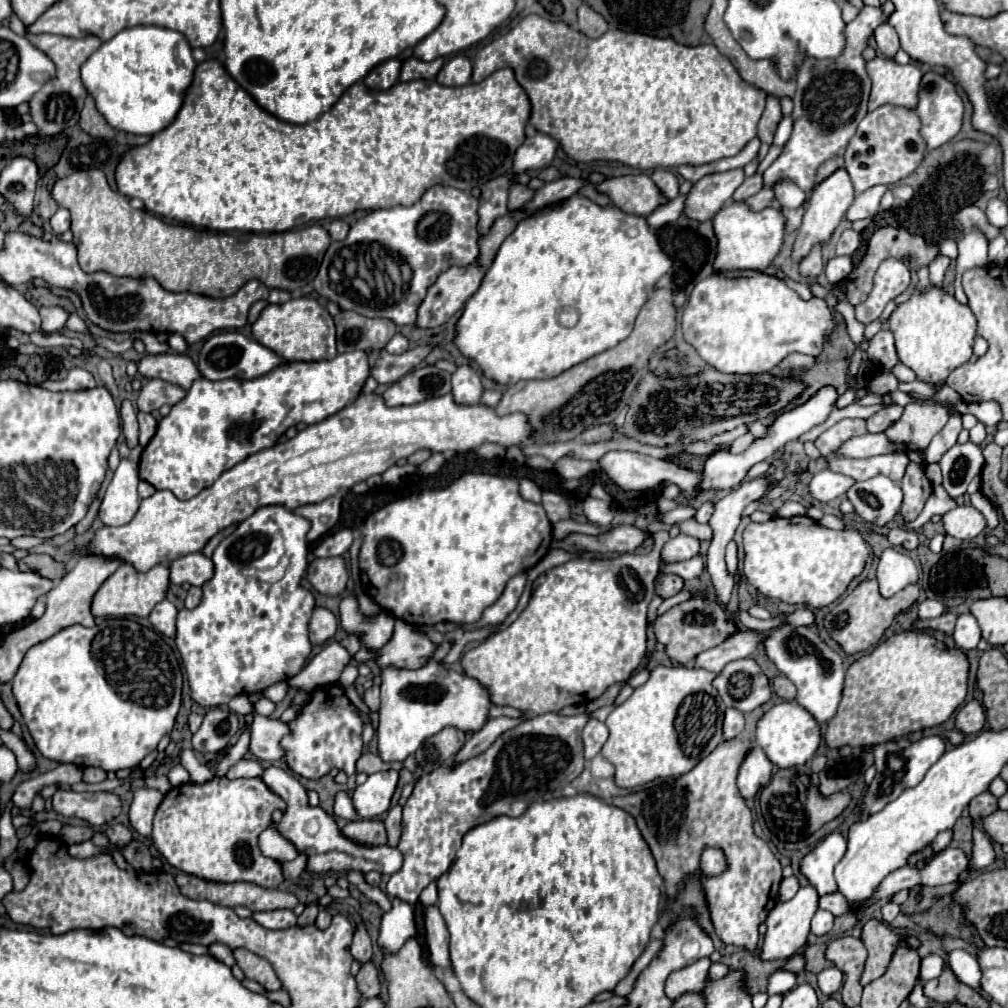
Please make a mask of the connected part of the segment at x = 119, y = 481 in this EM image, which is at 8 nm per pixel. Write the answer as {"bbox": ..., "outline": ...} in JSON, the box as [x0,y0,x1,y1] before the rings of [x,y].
{"bbox":[100,458,140,526],"outline":[[[124,458],[116,468],[100,504],[100,520],[104,526],[122,526],[130,522],[140,506],[138,466]]]}

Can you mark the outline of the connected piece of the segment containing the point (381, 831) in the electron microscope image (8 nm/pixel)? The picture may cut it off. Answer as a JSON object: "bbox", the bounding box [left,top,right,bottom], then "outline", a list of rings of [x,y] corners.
{"bbox":[342,820,388,844],"outline":[[[354,820],[348,822],[342,828],[344,836],[362,842],[362,844],[388,844],[388,834],[386,834],[386,826],[382,820]]]}

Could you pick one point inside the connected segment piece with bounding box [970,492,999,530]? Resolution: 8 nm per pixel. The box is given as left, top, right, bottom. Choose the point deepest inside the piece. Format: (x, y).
(988, 509)

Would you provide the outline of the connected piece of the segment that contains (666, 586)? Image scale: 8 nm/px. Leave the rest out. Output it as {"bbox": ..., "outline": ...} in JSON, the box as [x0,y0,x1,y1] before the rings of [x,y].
{"bbox":[656,574,682,598],"outline":[[[668,574],[668,576],[658,576],[660,578],[660,584],[656,586],[656,592],[664,598],[668,596],[674,596],[676,592],[682,590],[682,578],[680,576],[674,576],[674,574]]]}

